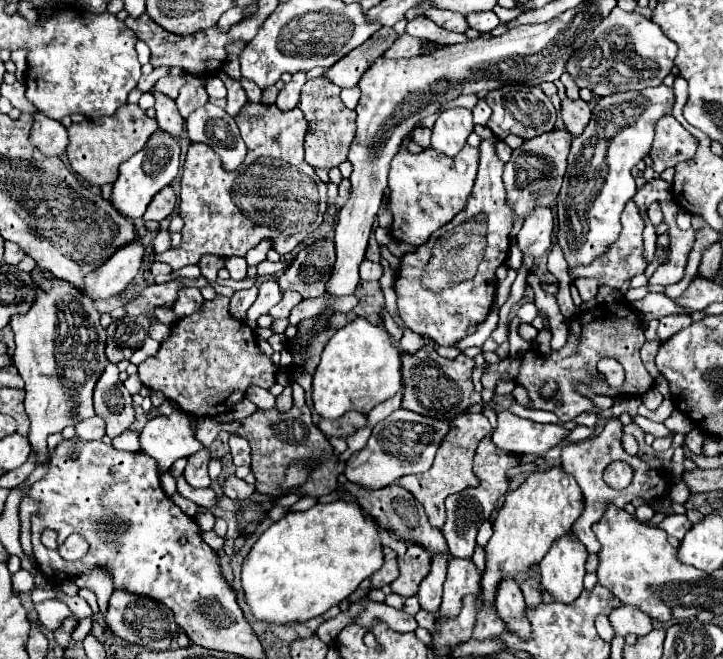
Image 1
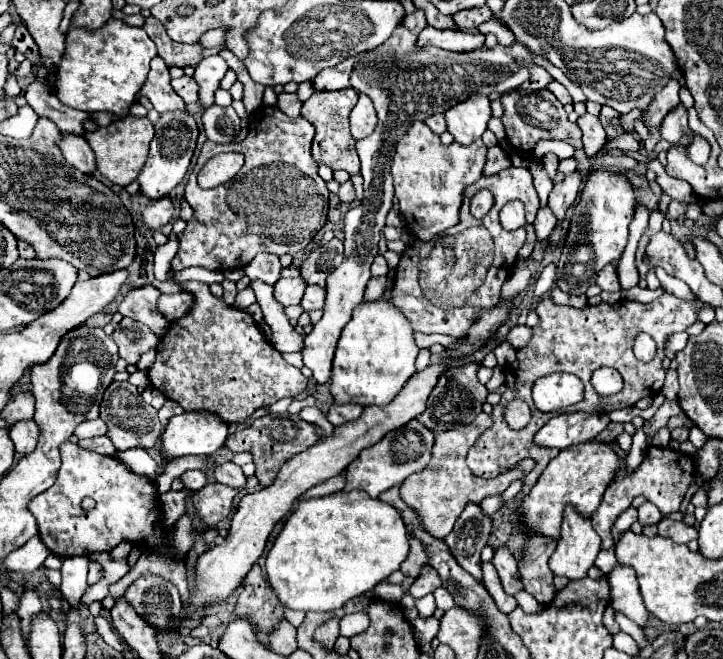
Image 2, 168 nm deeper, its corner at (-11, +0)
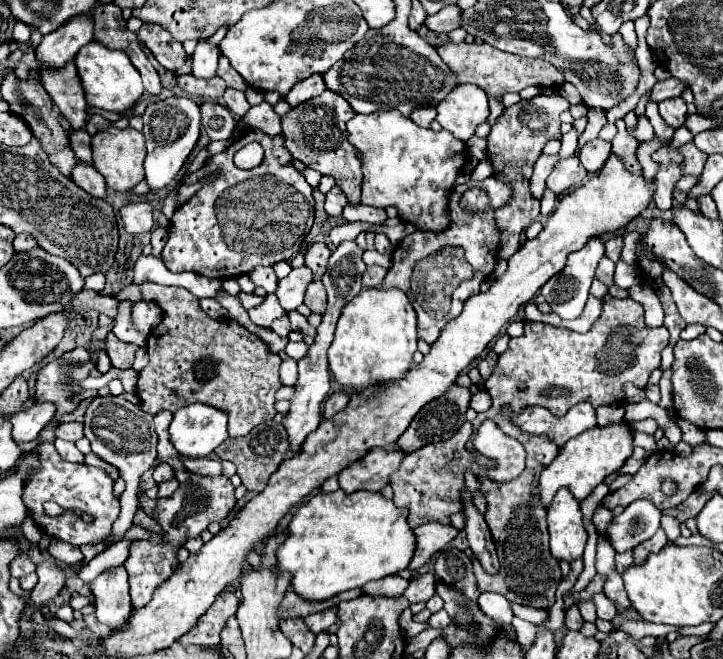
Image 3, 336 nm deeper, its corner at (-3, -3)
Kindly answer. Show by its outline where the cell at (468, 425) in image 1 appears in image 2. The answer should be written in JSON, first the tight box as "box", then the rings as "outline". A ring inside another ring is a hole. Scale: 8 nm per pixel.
{"box":[400,413,524,539],"outline":[[[480,413],[476,421],[472,421],[470,425],[460,425],[460,429],[438,433],[434,447],[432,447],[432,461],[422,471],[406,477],[404,483],[400,485],[402,501],[418,513],[420,525],[424,527],[424,531],[428,531],[436,539],[444,539],[452,531],[456,519],[460,517],[460,513],[464,511],[468,503],[478,505],[488,495],[500,495],[502,491],[506,491],[506,487],[512,481],[524,477],[520,469],[512,469],[510,473],[498,475],[494,479],[482,479],[482,477],[476,477],[468,469],[466,453],[476,443],[476,439],[482,435],[482,429],[488,429],[490,425],[492,425],[490,415]]]}

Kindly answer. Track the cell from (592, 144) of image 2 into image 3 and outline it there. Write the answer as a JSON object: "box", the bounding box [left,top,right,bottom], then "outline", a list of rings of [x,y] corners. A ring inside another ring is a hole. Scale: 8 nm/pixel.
{"box":[578,138,610,172],"outline":[[[600,138],[588,142],[580,152],[578,152],[578,158],[582,162],[582,166],[588,170],[588,172],[596,172],[604,166],[604,162],[608,160],[610,156],[610,142],[604,142]]]}

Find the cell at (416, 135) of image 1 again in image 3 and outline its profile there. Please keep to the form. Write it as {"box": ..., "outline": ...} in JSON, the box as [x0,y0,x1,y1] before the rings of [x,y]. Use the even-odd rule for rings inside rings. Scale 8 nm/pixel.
{"box":[410,108,436,128],"outline":[[[418,108],[418,110],[412,112],[410,118],[412,118],[418,126],[422,126],[422,128],[430,128],[430,124],[432,124],[434,118],[436,118],[436,108]]]}

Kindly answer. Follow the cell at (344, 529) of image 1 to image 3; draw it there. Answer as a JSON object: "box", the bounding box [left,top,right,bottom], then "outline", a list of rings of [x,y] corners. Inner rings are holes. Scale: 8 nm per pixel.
{"box":[276,490,416,602],"outline":[[[336,490],[330,494],[316,494],[306,504],[298,508],[298,512],[292,516],[292,522],[286,528],[288,538],[278,546],[276,550],[276,570],[292,574],[292,588],[294,592],[308,602],[324,602],[340,592],[362,588],[364,584],[372,580],[380,580],[384,576],[398,574],[404,570],[414,554],[416,540],[414,532],[408,528],[406,522],[406,510],[396,508],[392,500],[386,500],[380,492],[368,492],[360,490],[354,494],[344,494],[344,490]]]}

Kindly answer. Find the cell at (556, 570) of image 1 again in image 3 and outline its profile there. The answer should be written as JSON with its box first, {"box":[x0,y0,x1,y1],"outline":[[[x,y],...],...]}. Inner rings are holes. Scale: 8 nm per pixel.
{"box":[548,488,588,562],"outline":[[[560,488],[548,508],[548,530],[550,530],[550,552],[556,560],[574,562],[582,558],[588,532],[582,524],[582,512],[576,498]]]}

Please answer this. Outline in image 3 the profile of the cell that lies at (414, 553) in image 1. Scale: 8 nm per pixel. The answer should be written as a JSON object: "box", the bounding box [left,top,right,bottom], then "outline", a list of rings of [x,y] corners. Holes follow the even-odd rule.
{"box":[404,574,436,604],"outline":[[[418,574],[418,576],[412,576],[410,578],[410,586],[406,588],[404,596],[408,598],[410,604],[426,602],[426,600],[430,600],[434,596],[434,584],[436,584],[434,574]]]}

